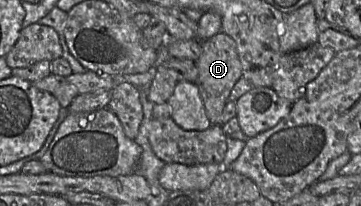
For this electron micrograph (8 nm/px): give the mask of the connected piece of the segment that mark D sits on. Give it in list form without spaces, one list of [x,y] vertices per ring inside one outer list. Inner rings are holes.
[[[223,31],[202,41],[201,46],[201,54],[194,61],[198,69],[195,84],[199,89],[210,122],[212,125],[218,125],[232,89],[243,75],[242,65],[238,57],[236,42]]]

